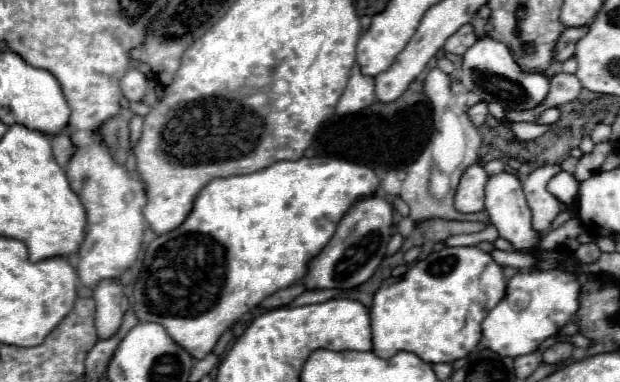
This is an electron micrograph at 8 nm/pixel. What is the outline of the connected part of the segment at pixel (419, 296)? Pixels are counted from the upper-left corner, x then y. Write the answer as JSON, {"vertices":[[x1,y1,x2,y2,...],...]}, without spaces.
{"vertices":[[475,246,431,252,409,268,409,276,385,280,375,292,369,310,373,354,391,358,405,350,429,364,465,358,481,340,481,322,485,314,489,314,503,296,503,270,491,254]]}

